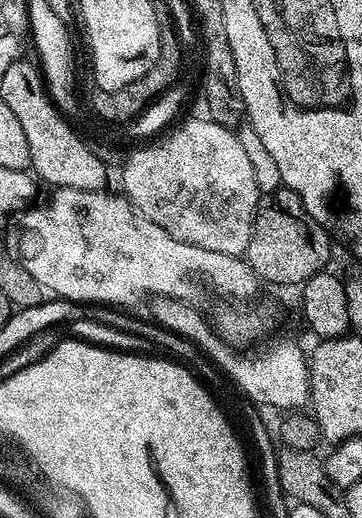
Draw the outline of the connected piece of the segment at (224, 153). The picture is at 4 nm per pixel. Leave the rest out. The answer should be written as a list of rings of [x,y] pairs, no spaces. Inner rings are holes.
[[[206,116],[190,118],[183,126],[177,126],[165,135],[167,138],[163,142],[154,140],[129,152],[121,167],[121,189],[145,218],[152,220],[152,224],[160,224],[160,228],[176,240],[196,248],[208,248],[208,252],[224,252],[224,256],[241,258],[248,248],[248,240],[252,240],[254,217],[258,215],[260,205],[256,176],[244,147],[231,127],[211,122]]]

